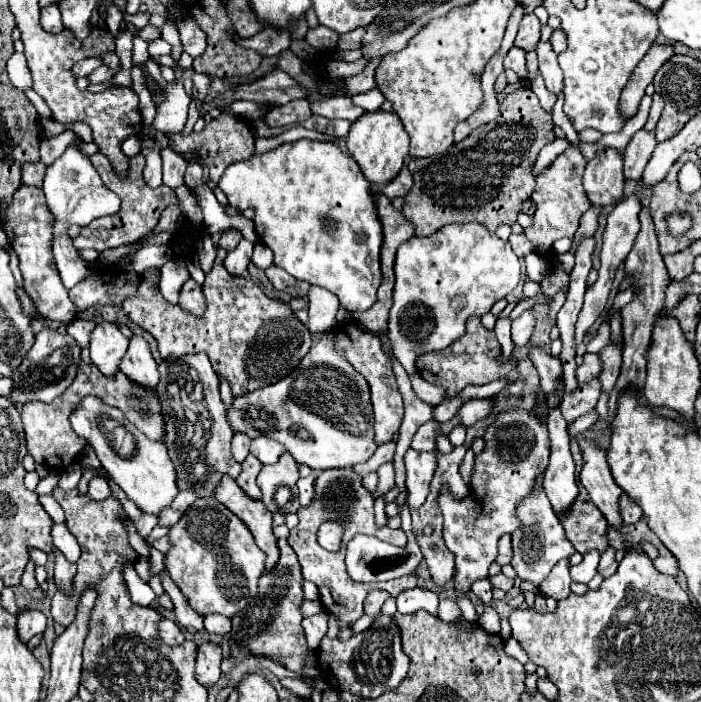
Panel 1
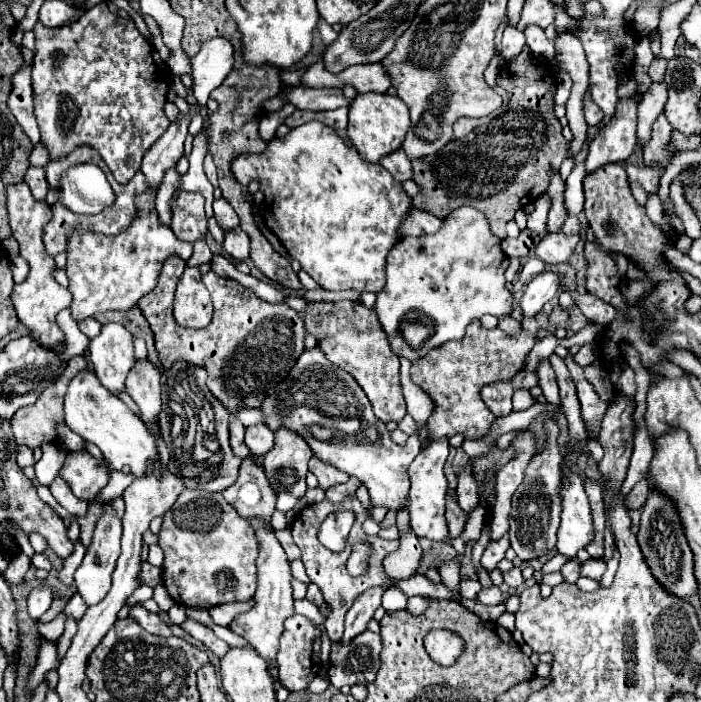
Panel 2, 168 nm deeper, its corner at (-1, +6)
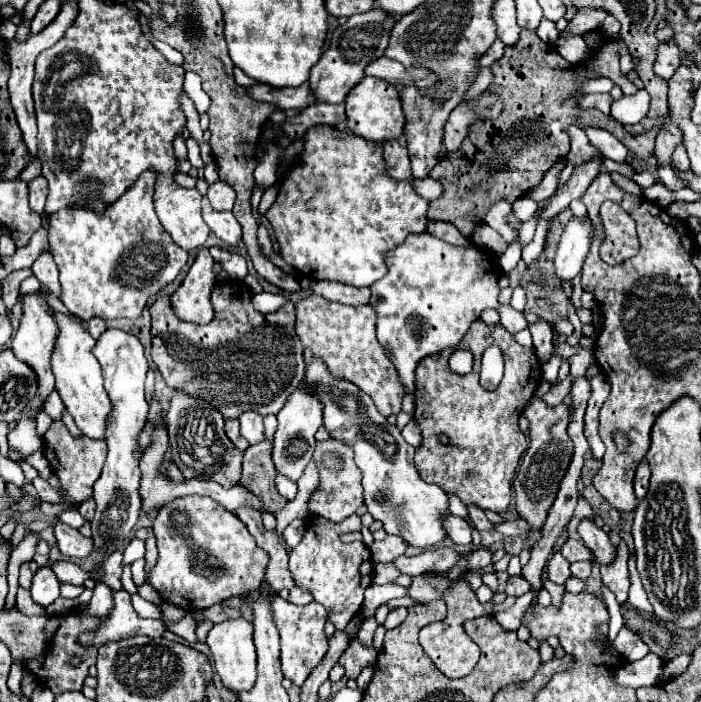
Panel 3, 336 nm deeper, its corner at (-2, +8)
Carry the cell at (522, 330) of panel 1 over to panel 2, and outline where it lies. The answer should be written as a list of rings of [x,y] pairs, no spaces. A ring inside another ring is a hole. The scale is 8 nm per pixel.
[[[540,273],[536,275],[528,285],[520,299],[520,309],[524,319],[534,319],[546,301],[550,301],[554,295],[558,295],[560,289],[560,277],[556,273]]]

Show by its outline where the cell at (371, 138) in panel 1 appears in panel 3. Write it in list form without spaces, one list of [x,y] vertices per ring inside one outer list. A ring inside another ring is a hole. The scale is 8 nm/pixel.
[[[363,77],[347,95],[345,99],[345,113],[347,113],[347,125],[349,129],[359,135],[365,137],[369,141],[381,143],[387,139],[399,139],[403,135],[403,127],[405,127],[405,115],[401,109],[401,99],[399,99],[399,91],[389,85],[387,81],[379,79],[379,77]]]

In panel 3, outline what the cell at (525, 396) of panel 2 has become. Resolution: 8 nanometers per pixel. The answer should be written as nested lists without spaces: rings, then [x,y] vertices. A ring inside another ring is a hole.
[[[539,397],[531,399],[531,405],[523,411],[529,419],[529,449],[525,451],[519,473],[515,477],[513,489],[517,495],[517,515],[527,519],[533,525],[533,531],[541,531],[547,513],[557,497],[559,483],[569,467],[573,455],[573,441],[567,435],[567,425],[571,419],[571,407],[567,403],[559,403],[557,407],[545,405]]]

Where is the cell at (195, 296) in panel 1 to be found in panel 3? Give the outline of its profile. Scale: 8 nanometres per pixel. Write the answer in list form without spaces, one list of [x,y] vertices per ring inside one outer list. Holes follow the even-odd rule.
[[[203,247],[179,289],[171,295],[171,309],[181,321],[205,325],[213,317],[211,291],[215,287],[213,257]]]

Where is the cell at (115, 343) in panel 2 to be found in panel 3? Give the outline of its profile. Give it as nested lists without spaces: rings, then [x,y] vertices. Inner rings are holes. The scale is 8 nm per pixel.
[[[107,329],[97,339],[91,353],[101,363],[105,391],[111,399],[111,413],[107,417],[107,427],[105,427],[107,459],[105,459],[101,477],[93,485],[93,499],[97,503],[97,509],[95,509],[91,527],[93,527],[95,549],[105,549],[107,553],[111,553],[113,549],[121,547],[123,539],[127,539],[127,535],[135,529],[135,523],[141,511],[139,461],[141,461],[143,449],[139,447],[139,433],[143,431],[147,423],[147,413],[149,413],[149,405],[143,393],[149,365],[143,355],[143,345],[139,343],[139,339],[121,329]]]

